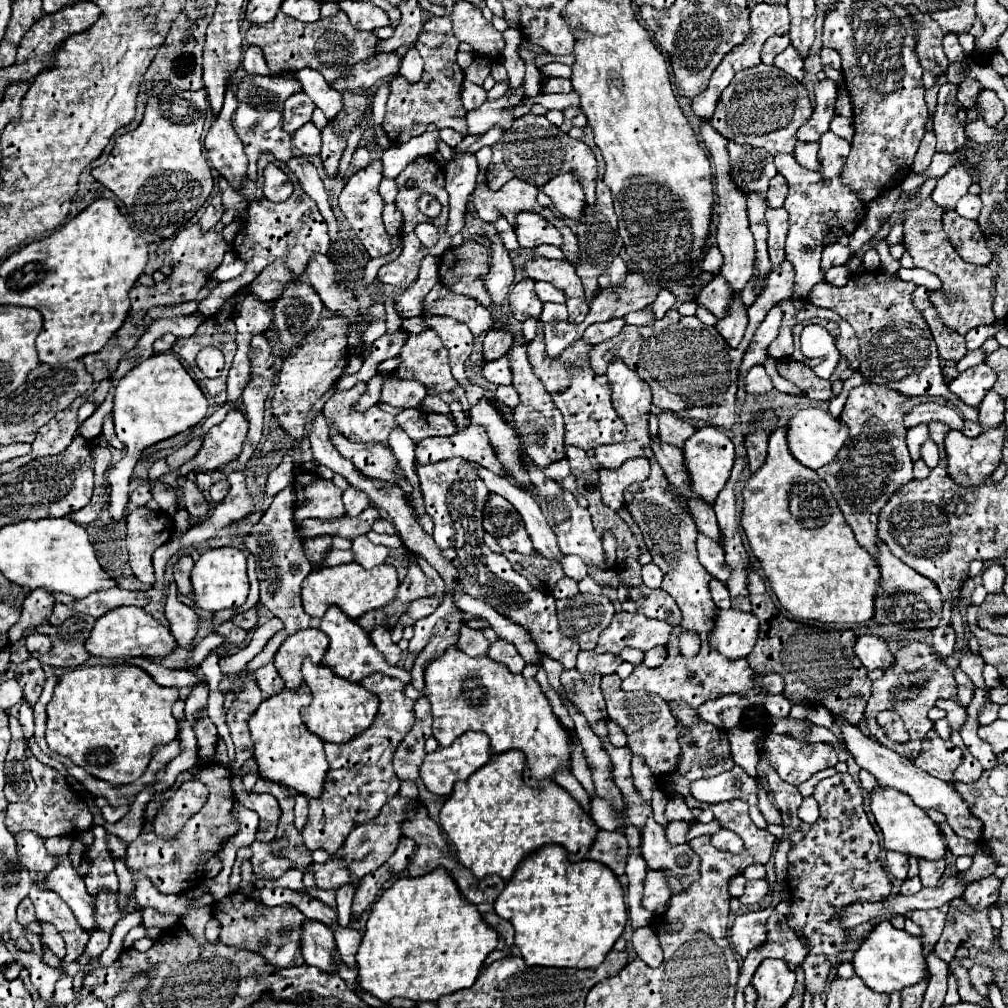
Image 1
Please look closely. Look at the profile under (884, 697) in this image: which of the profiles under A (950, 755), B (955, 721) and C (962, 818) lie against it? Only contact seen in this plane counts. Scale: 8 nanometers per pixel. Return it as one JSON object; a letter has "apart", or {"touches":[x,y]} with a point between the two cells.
{"A":{"touches":[921,744]},"B":{"touches":[942,698]},"C":{"touches":[890,748]}}

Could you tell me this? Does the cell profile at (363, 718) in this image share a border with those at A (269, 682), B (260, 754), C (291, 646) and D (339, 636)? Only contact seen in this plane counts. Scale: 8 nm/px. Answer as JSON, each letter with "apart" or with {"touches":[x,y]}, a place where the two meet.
{"A":"apart","B":{"touches":[301,712]},"C":{"touches":[302,663]},"D":{"touches":[338,674]}}

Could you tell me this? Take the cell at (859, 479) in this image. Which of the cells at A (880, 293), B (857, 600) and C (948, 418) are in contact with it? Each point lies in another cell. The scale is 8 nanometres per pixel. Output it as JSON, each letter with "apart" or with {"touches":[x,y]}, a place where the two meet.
{"A":{"touches":[902,393]},"B":{"touches":[843,517]},"C":{"touches":[919,404]}}

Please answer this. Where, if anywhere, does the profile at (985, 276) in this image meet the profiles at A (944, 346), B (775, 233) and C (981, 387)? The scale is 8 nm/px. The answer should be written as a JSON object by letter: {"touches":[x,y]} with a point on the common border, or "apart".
{"A":{"touches":[956,332]},"B":"apart","C":"apart"}

